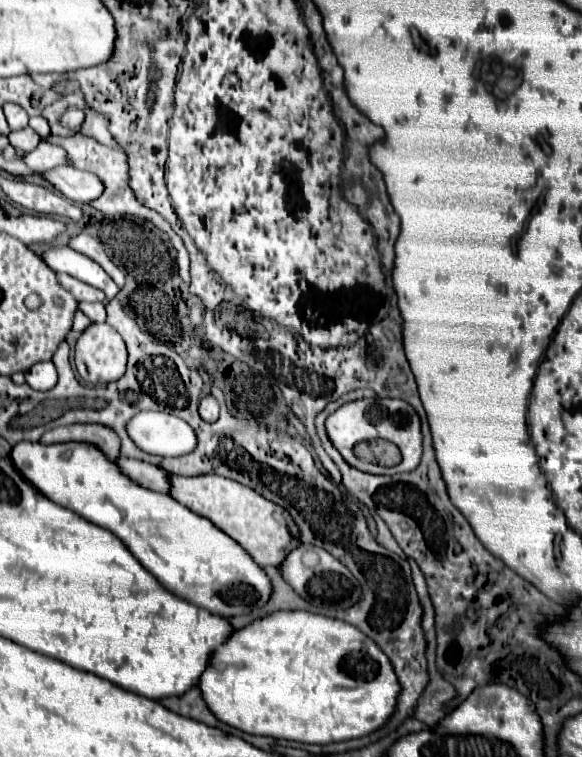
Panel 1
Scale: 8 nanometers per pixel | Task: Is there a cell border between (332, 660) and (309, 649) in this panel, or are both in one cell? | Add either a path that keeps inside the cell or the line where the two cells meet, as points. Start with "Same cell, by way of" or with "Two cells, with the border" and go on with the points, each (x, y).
Same cell, by way of (317, 661)

